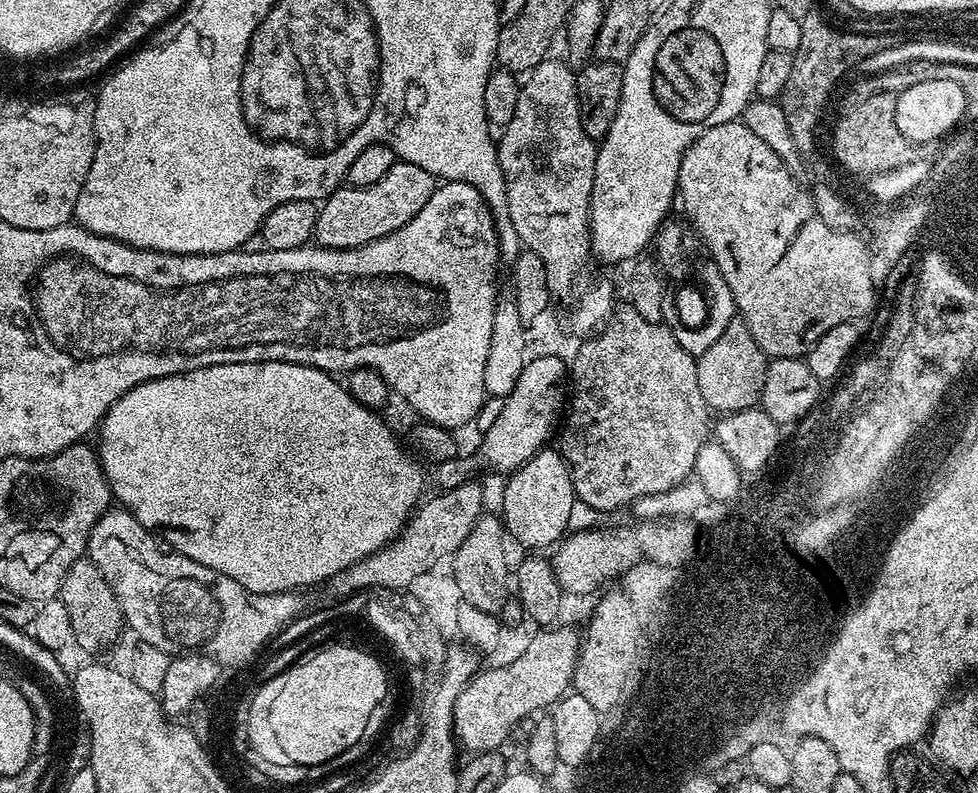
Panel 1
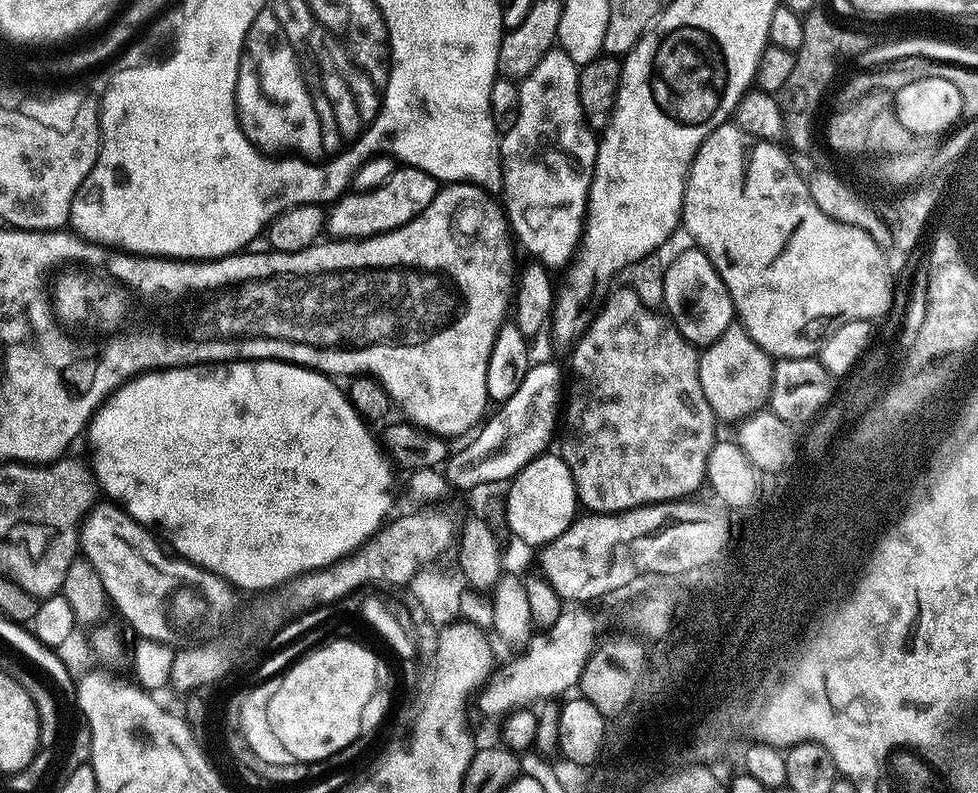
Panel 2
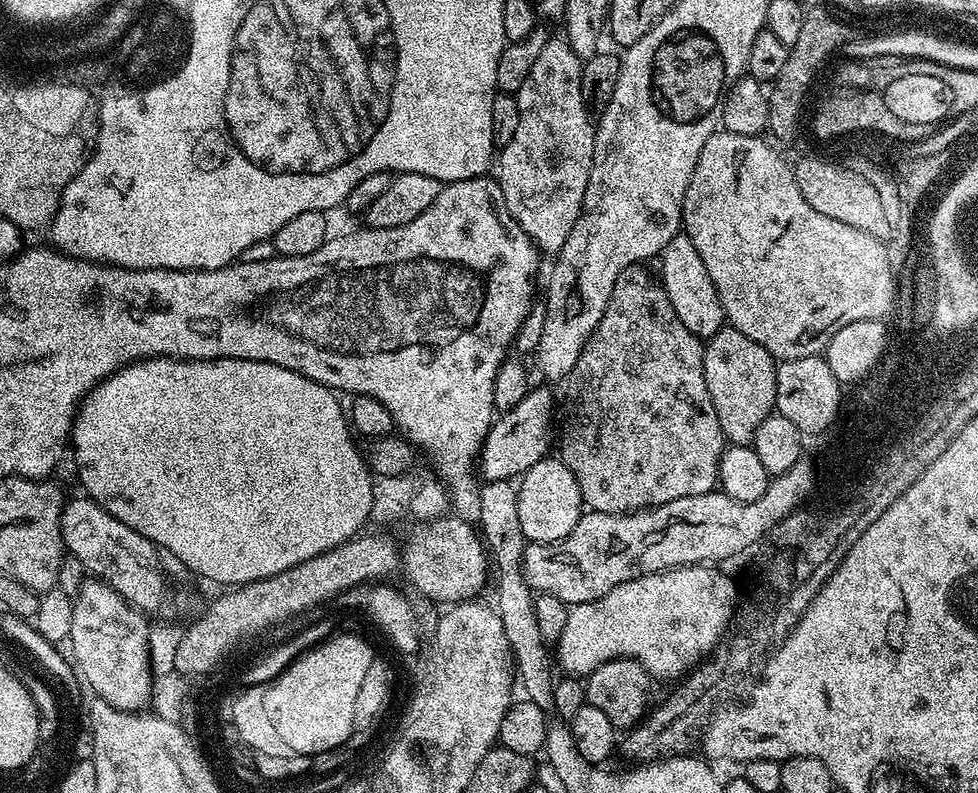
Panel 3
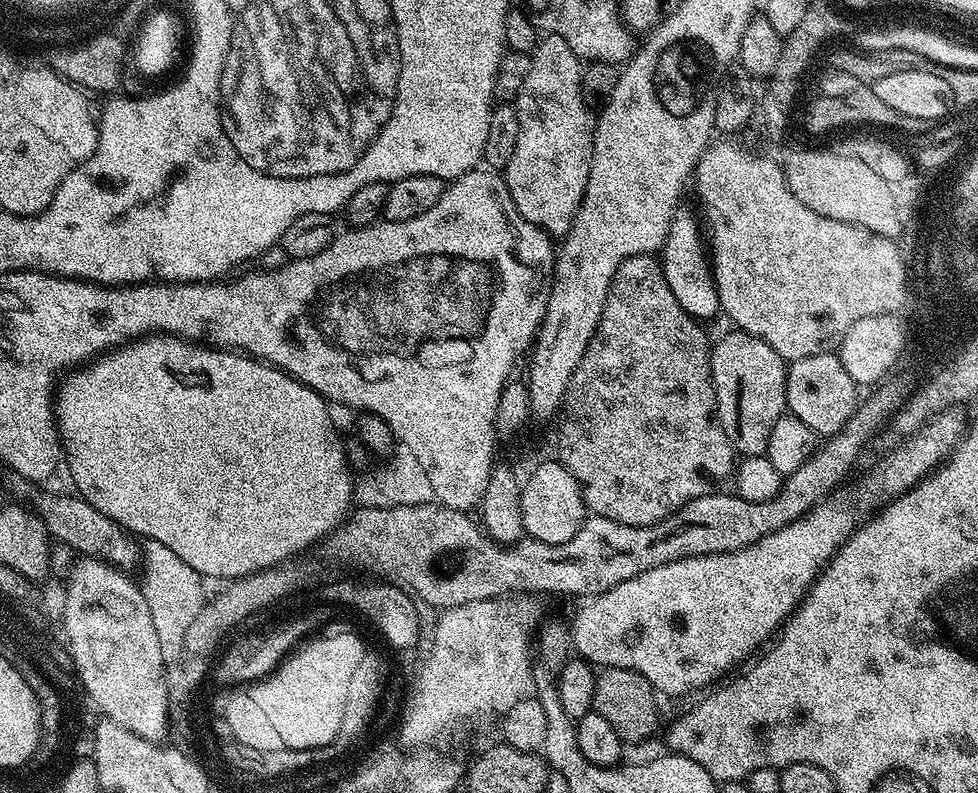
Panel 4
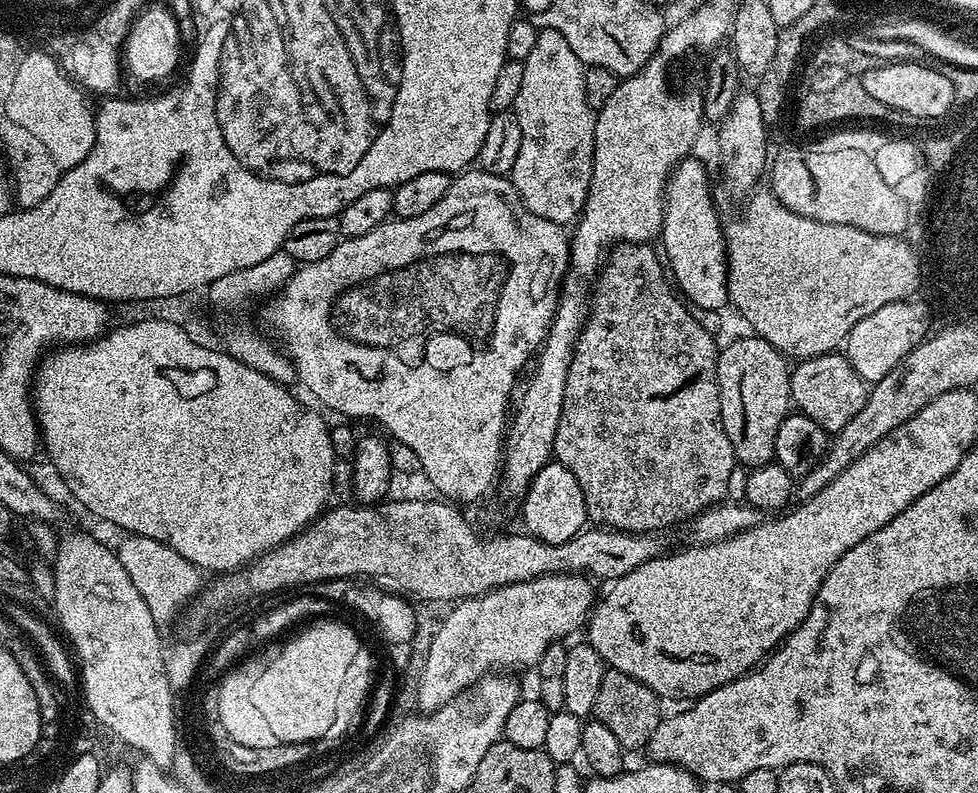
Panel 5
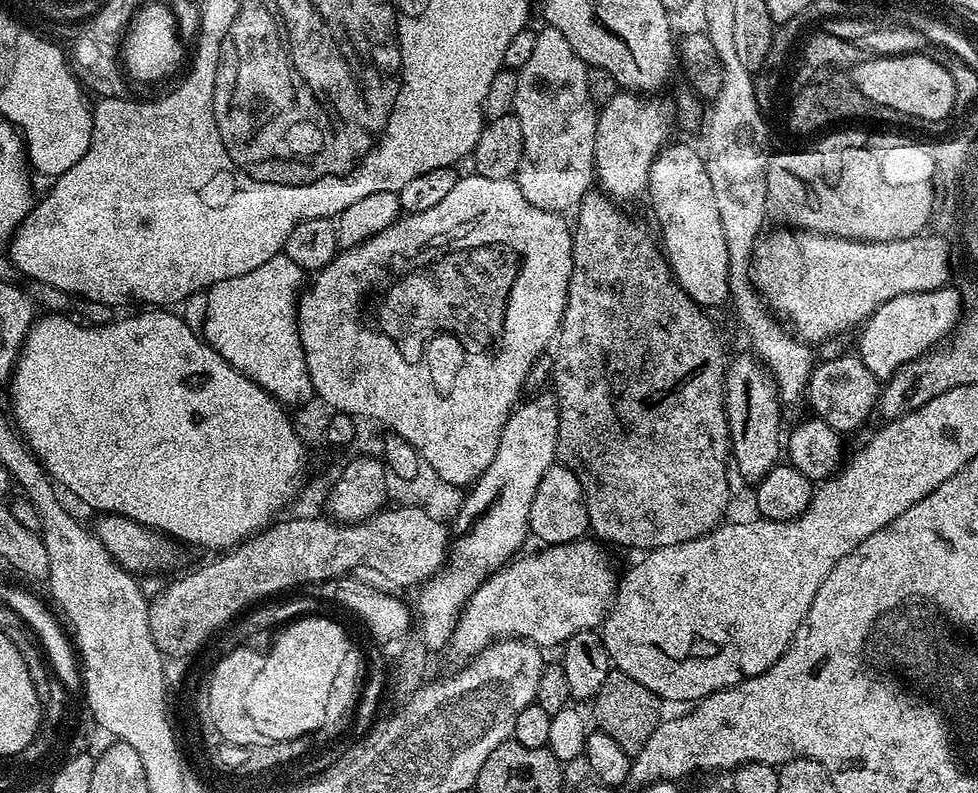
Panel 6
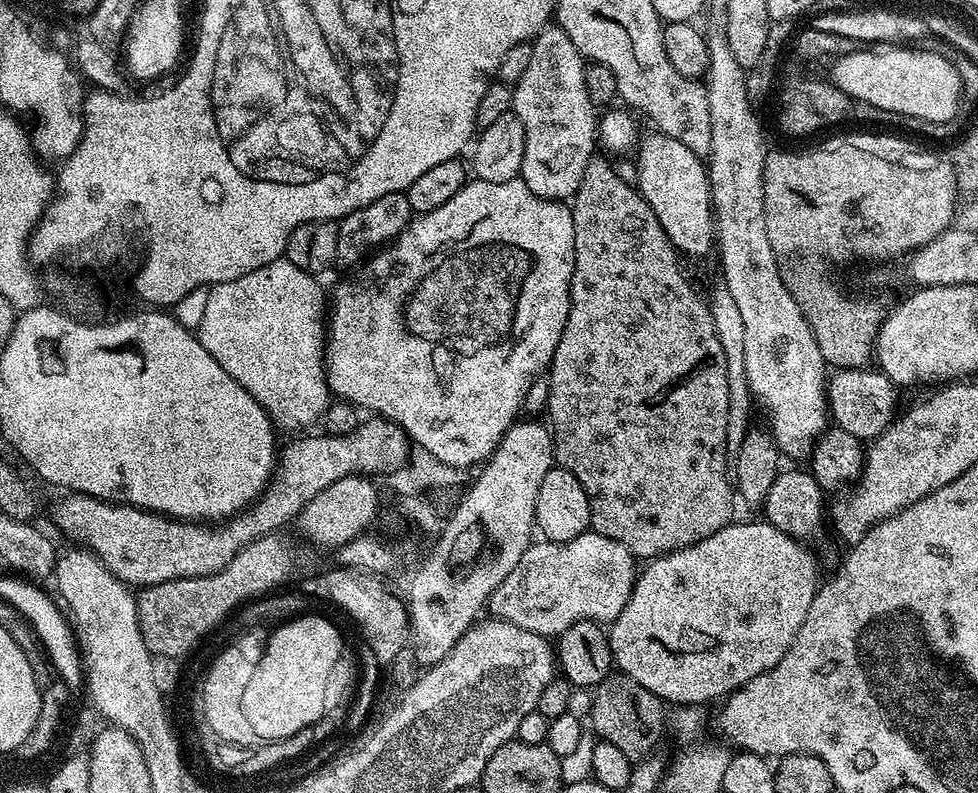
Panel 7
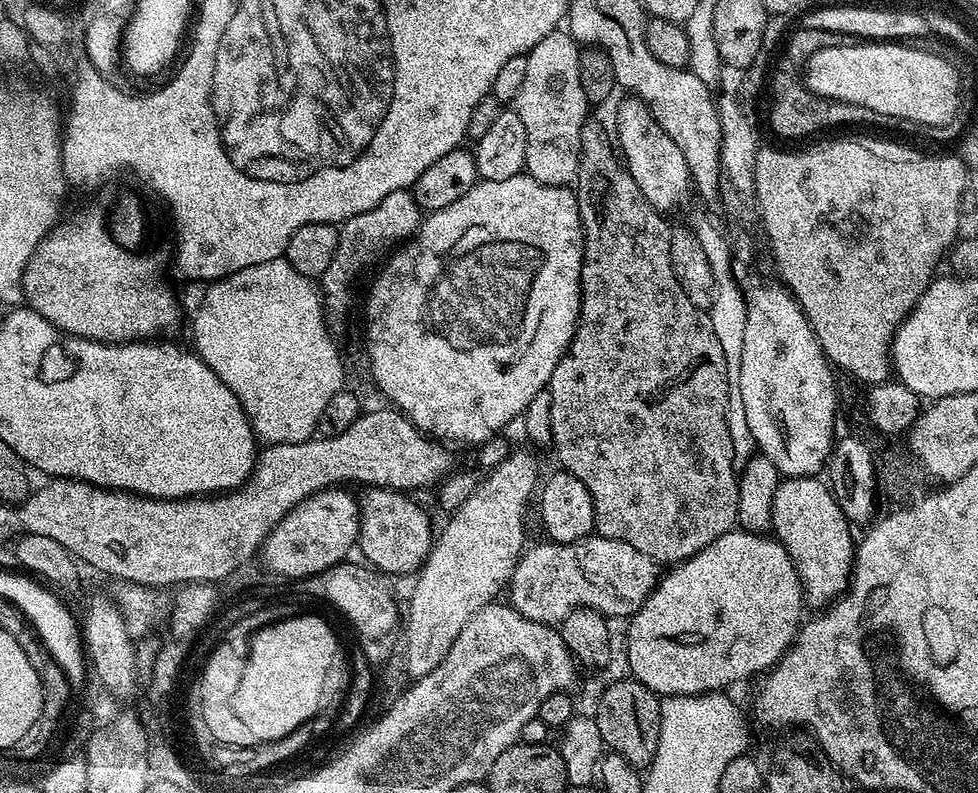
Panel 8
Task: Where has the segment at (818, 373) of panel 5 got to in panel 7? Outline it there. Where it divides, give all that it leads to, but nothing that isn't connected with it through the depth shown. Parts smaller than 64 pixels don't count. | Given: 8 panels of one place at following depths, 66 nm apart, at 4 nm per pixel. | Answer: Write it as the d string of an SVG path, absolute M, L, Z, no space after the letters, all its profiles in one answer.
M871 367L841 368L833 371L826 380L828 394L828 411L835 427L846 430L846 434L854 434L862 442L871 442L890 427L897 419L896 392L897 385L884 372Z

